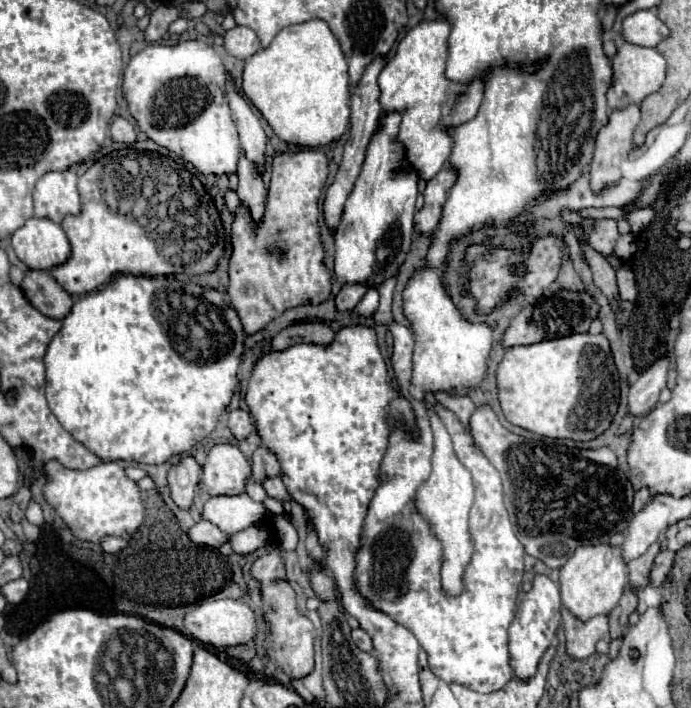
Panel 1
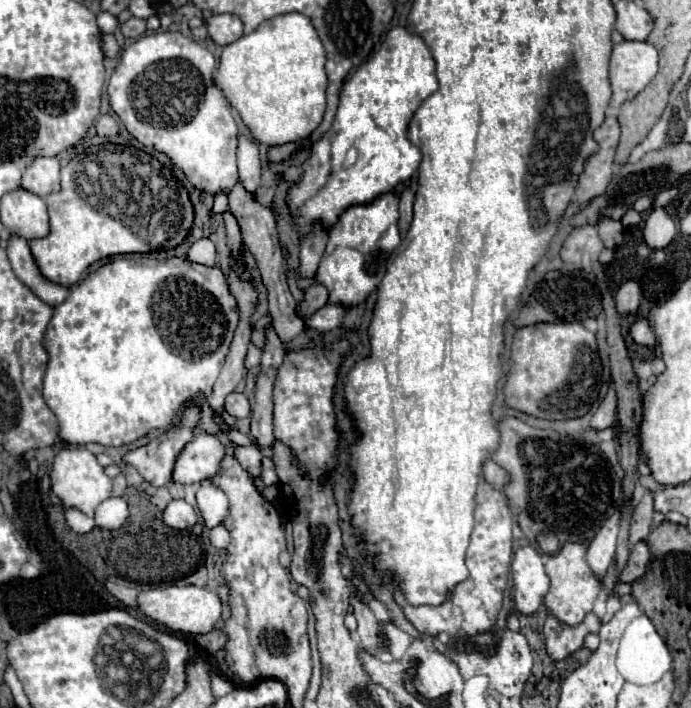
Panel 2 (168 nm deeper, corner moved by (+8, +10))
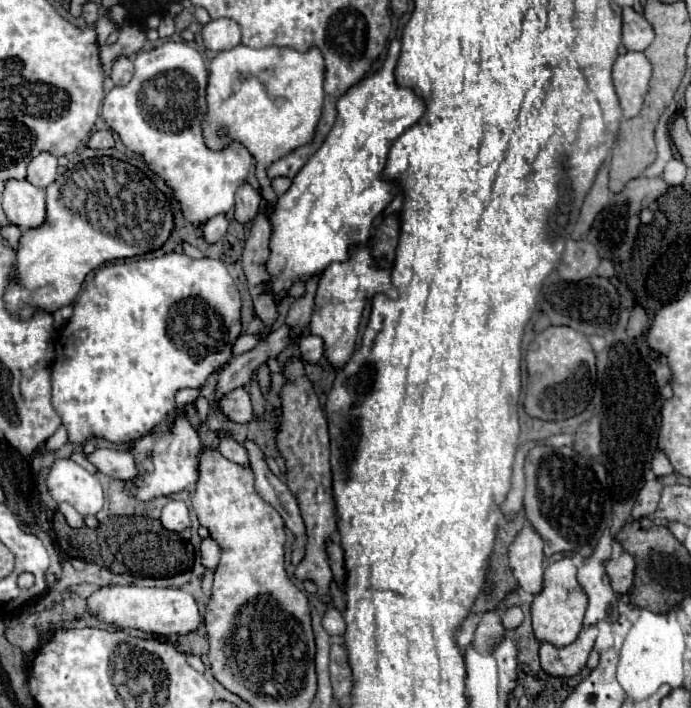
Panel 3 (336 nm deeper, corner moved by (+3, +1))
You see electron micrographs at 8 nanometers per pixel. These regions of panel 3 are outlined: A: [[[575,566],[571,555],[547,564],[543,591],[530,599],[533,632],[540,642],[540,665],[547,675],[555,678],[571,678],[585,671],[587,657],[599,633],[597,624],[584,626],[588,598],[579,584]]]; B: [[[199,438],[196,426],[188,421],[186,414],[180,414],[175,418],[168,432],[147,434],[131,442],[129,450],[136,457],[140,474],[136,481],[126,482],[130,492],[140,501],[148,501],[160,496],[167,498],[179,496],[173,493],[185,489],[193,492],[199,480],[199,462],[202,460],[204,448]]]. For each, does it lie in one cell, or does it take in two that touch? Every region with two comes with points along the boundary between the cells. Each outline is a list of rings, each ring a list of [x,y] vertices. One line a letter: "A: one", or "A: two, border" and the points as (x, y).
A: two, border (584, 626), (578, 632), (575, 640), (563, 646), (546, 640), (540, 642)
B: one

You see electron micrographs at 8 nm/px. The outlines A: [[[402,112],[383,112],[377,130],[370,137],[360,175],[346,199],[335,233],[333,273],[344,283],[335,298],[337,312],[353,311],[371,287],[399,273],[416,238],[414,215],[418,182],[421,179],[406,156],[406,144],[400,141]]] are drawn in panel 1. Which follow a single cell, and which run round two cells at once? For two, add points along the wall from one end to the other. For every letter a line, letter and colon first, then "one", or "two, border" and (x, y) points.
A: two, border (344, 284), (348, 282), (367, 282), (371, 286)

